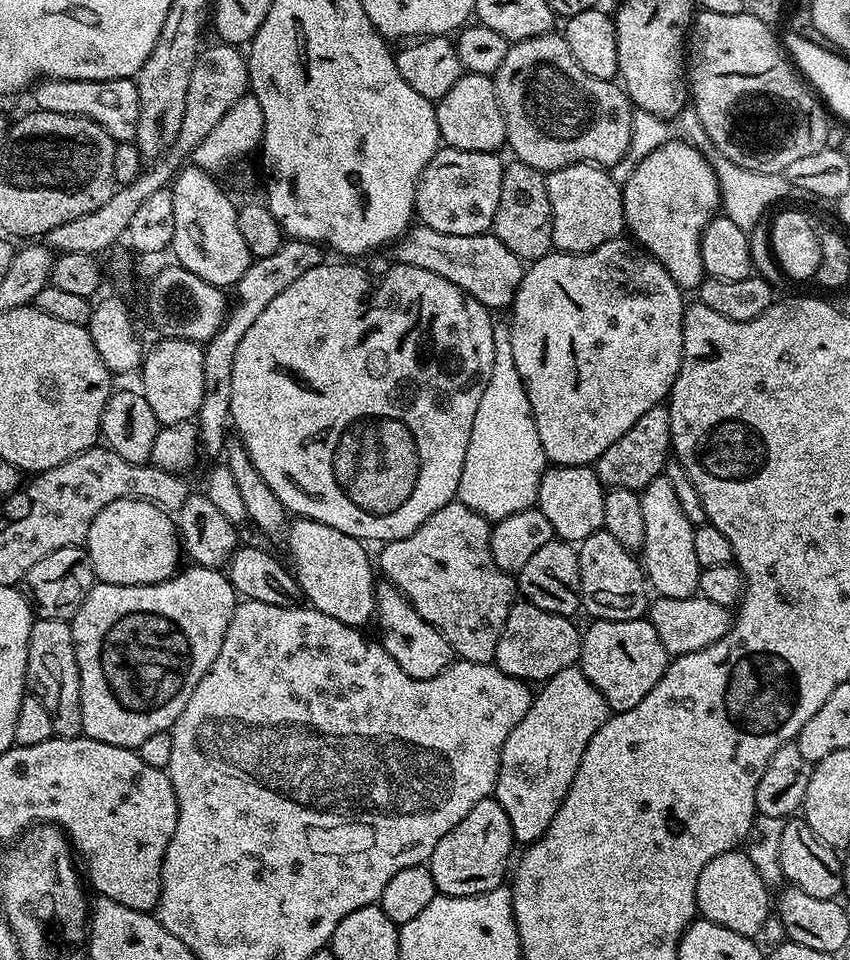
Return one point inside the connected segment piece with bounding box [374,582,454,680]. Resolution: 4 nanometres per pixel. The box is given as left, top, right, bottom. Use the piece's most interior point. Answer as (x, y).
(408, 638)

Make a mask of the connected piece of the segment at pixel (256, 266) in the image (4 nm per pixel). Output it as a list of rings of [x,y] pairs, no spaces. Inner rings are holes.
[[[285,239],[274,254],[270,254],[261,260],[253,259],[252,264],[242,274],[242,278],[234,285],[236,300],[231,301],[230,307],[225,315],[220,329],[204,344],[204,357],[202,358],[202,382],[204,393],[202,394],[202,406],[200,415],[196,417],[196,427],[200,429],[200,446],[203,455],[216,456],[225,451],[226,439],[230,430],[230,382],[234,374],[234,354],[238,354],[238,342],[254,326],[258,314],[286,290],[296,279],[302,278],[306,270],[314,270],[314,266],[325,263],[326,252],[321,245],[312,244],[309,240]]]

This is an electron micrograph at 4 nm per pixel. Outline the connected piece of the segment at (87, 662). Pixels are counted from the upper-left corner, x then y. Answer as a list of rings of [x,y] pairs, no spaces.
[[[188,566],[177,571],[176,575],[157,584],[135,584],[134,586],[122,586],[121,584],[95,583],[86,594],[86,602],[77,610],[70,623],[74,634],[74,646],[78,658],[78,670],[80,671],[80,705],[82,706],[83,735],[91,740],[101,740],[114,746],[122,746],[133,750],[139,749],[150,734],[167,732],[172,724],[182,714],[186,702],[190,702],[190,694],[194,694],[194,686],[202,682],[202,678],[210,670],[214,658],[218,658],[218,650],[222,650],[222,638],[226,638],[226,626],[230,626],[230,618],[234,614],[238,603],[236,587],[229,582],[227,575],[219,568],[198,568]]]

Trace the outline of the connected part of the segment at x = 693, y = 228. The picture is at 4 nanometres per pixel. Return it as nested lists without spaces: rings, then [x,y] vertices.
[[[669,138],[646,158],[635,161],[622,191],[624,222],[631,239],[666,269],[681,290],[699,289],[706,279],[702,234],[722,208],[713,161],[707,160],[694,145]]]

